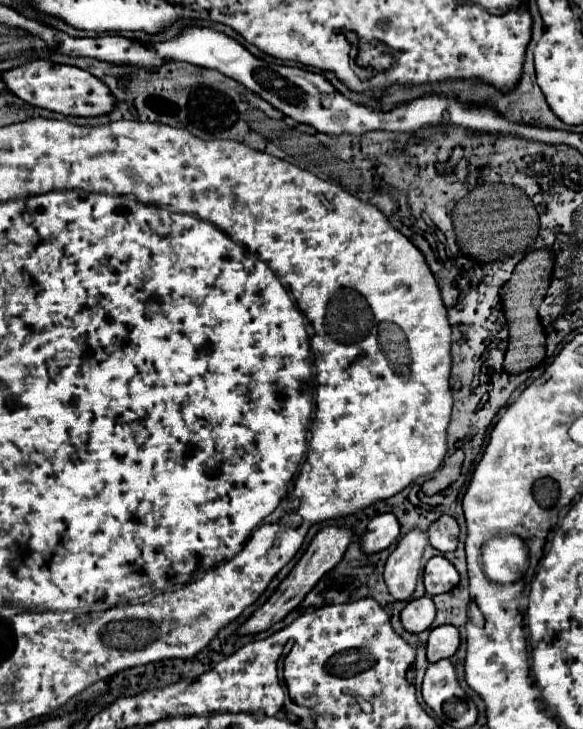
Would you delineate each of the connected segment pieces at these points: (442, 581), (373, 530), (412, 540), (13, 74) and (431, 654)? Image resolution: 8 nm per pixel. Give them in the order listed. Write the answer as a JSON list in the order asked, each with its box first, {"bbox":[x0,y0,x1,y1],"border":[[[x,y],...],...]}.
[{"bbox":[423,556,459,596],"border":[[[433,556],[425,566],[423,582],[425,582],[427,596],[437,596],[437,594],[445,594],[451,588],[455,588],[459,582],[459,574],[447,558]]]},{"bbox":[361,514,401,554],"border":[[[379,514],[369,522],[367,532],[363,534],[361,540],[361,548],[367,554],[385,550],[399,538],[399,532],[401,532],[399,520],[393,514]]]},{"bbox":[383,530,427,602],"border":[[[411,530],[399,540],[397,548],[389,554],[383,578],[389,588],[389,594],[395,600],[405,602],[413,594],[425,546],[427,546],[427,532]]]},{"bbox":[3,60,115,116],"border":[[[33,60],[29,64],[11,68],[3,72],[3,82],[13,94],[17,94],[27,104],[33,104],[51,112],[61,112],[65,116],[101,116],[105,112],[111,112],[115,102],[109,88],[101,80],[97,80],[93,74],[75,66],[53,64],[47,60]]]},{"bbox":[427,626,459,662],"border":[[[437,626],[429,634],[427,642],[427,660],[439,662],[451,658],[459,648],[459,630],[455,626]]]}]

